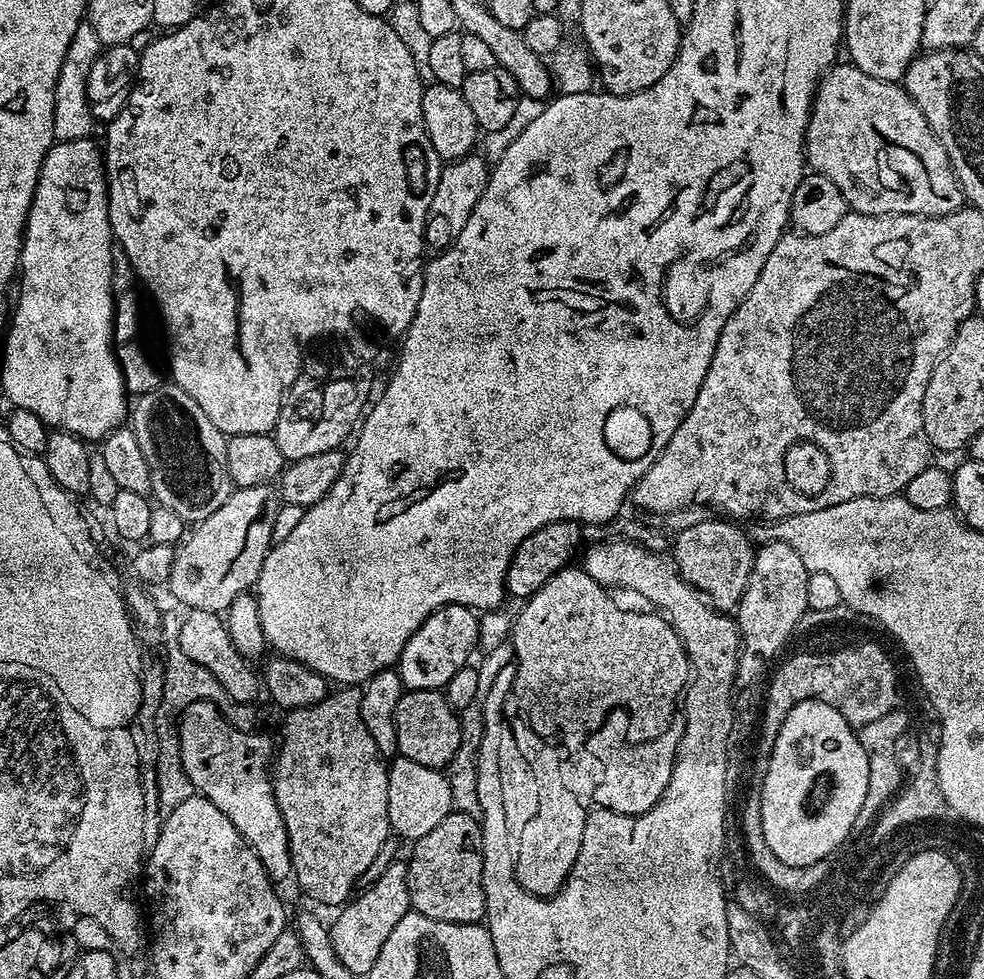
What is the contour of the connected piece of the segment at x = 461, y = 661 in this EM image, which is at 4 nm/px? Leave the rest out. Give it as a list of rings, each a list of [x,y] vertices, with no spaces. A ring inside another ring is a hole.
[[[447,604],[438,609],[408,639],[398,661],[403,687],[408,690],[444,690],[450,678],[471,660],[479,641],[480,621],[473,609],[461,604]]]

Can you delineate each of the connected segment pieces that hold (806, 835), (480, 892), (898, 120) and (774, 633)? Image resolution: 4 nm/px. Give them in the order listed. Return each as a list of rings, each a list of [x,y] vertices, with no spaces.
[[[803,700],[798,702],[798,706],[794,706],[794,710],[790,710],[790,714],[786,714],[786,722],[782,722],[782,730],[778,730],[778,738],[772,747],[771,756],[767,757],[766,764],[768,769],[764,772],[764,785],[760,788],[758,800],[758,806],[762,810],[762,834],[766,834],[766,846],[770,846],[770,850],[774,850],[774,854],[782,858],[786,866],[810,866],[837,851],[853,835],[852,827],[860,820],[862,802],[866,802],[866,790],[870,786],[870,762],[866,762],[866,750],[862,750],[857,729],[848,724],[846,718],[842,718],[842,714],[834,710],[834,706],[821,700]]]
[[[453,812],[430,834],[418,838],[412,845],[408,866],[410,905],[426,918],[455,924],[479,924],[485,919],[484,887],[482,887],[481,821],[468,813]]]
[[[837,62],[824,73],[820,79],[820,86],[816,90],[816,98],[812,101],[812,113],[808,119],[808,129],[804,135],[804,154],[806,164],[817,176],[830,178],[838,190],[842,190],[842,198],[846,198],[849,209],[853,212],[861,212],[867,216],[893,216],[894,214],[918,214],[919,216],[945,216],[951,212],[957,212],[959,208],[965,207],[964,191],[960,189],[960,183],[956,180],[956,171],[952,169],[950,158],[938,142],[934,130],[930,130],[930,122],[922,114],[922,110],[910,98],[910,94],[899,83],[891,84],[882,82],[878,78],[870,78],[870,74],[862,74],[855,64],[851,62]]]
[[[769,540],[756,548],[754,566],[750,574],[750,582],[740,599],[740,607],[735,609],[734,619],[740,630],[740,657],[738,658],[738,672],[741,681],[755,680],[756,676],[765,673],[773,667],[772,659],[784,648],[784,643],[800,627],[800,619],[809,607],[806,602],[806,588],[808,582],[808,567],[802,562],[798,550],[781,540]]]

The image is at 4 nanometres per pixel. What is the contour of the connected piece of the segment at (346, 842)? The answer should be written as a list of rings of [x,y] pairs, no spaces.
[[[344,686],[336,691],[333,691],[325,700],[318,702],[314,706],[294,708],[285,715],[288,717],[284,720],[284,733],[281,734],[280,740],[278,736],[278,751],[274,756],[272,789],[276,792],[278,810],[282,814],[284,825],[286,826],[288,845],[290,846],[290,854],[292,855],[294,880],[300,883],[300,888],[306,895],[313,896],[318,903],[343,906],[348,903],[354,889],[359,885],[362,874],[366,870],[370,870],[370,862],[374,862],[374,858],[378,855],[378,850],[382,850],[382,842],[386,842],[390,838],[388,811],[386,810],[388,764],[382,759],[378,747],[375,745],[374,738],[370,736],[370,731],[368,731],[365,722],[360,717],[361,689],[356,686]]]

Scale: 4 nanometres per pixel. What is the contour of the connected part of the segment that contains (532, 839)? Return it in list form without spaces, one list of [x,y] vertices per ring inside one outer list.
[[[544,742],[554,752],[554,764],[548,768],[538,768],[540,776],[540,816],[528,824],[528,832],[524,832],[524,844],[520,844],[520,877],[524,880],[524,888],[535,896],[555,896],[568,881],[574,862],[578,858],[578,850],[582,846],[584,827],[590,809],[581,806],[578,798],[572,794],[572,774],[564,770],[566,756],[552,748],[552,742]]]

